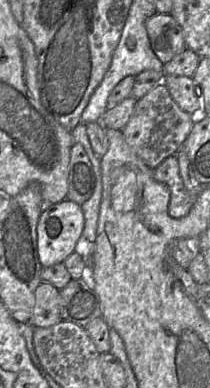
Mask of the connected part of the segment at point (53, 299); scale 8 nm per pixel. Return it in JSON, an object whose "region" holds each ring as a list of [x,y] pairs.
{"region":[[[41,282],[35,290],[35,305],[30,324],[34,328],[47,328],[62,321],[59,290],[52,284]]]}

